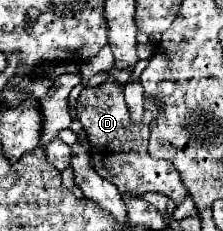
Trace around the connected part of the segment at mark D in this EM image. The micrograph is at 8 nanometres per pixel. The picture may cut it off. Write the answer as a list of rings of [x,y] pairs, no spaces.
[[[108,79],[102,85],[86,87],[80,93],[78,105],[76,105],[76,115],[78,115],[78,121],[82,123],[82,127],[86,129],[90,145],[96,145],[90,149],[92,167],[104,179],[114,183],[120,193],[128,191],[134,195],[142,195],[148,191],[160,191],[160,193],[168,195],[174,203],[178,203],[178,199],[182,199],[182,195],[186,195],[188,191],[186,191],[186,185],[180,181],[176,167],[170,161],[152,159],[146,151],[148,137],[150,137],[150,125],[158,117],[158,111],[154,107],[156,101],[158,99],[144,99],[144,107],[146,107],[144,119],[140,123],[134,123],[128,115],[122,83]]]

